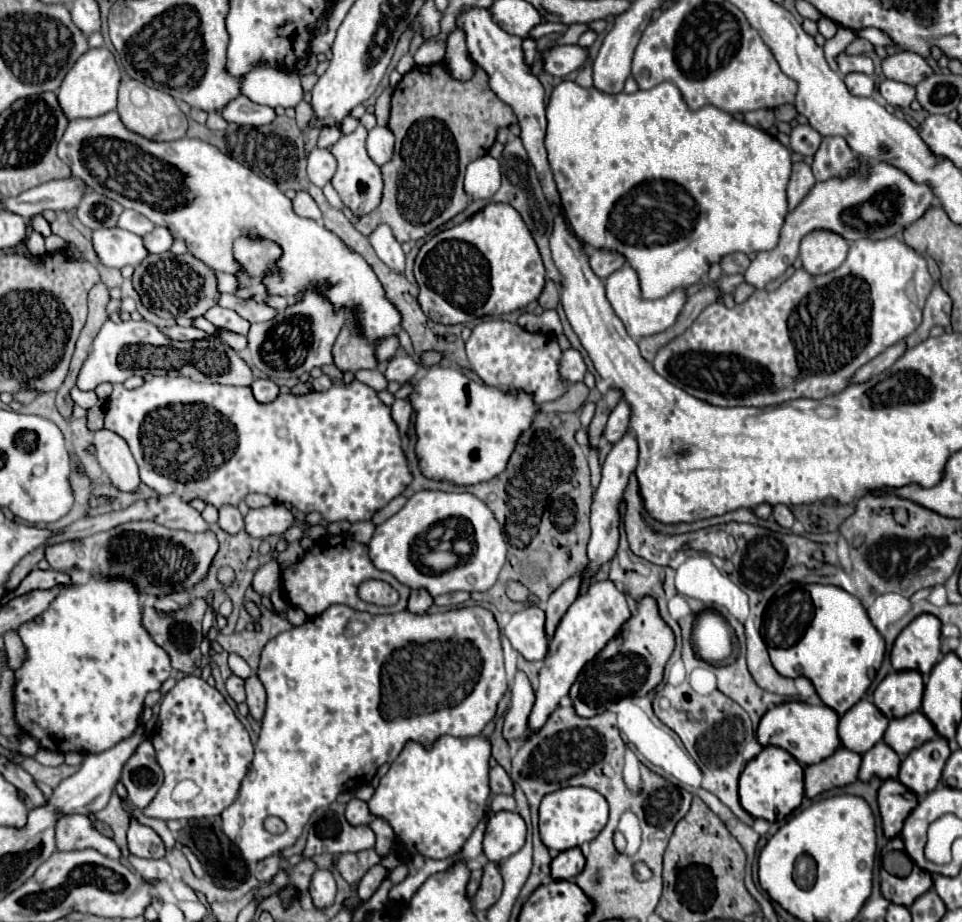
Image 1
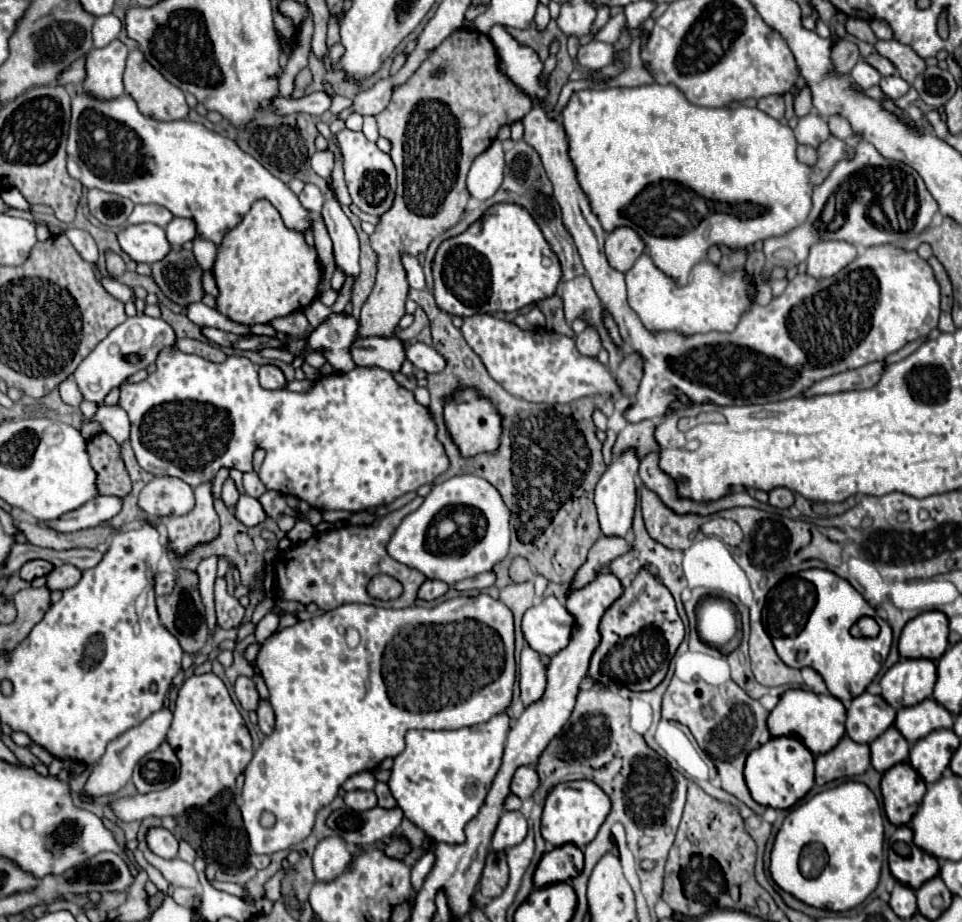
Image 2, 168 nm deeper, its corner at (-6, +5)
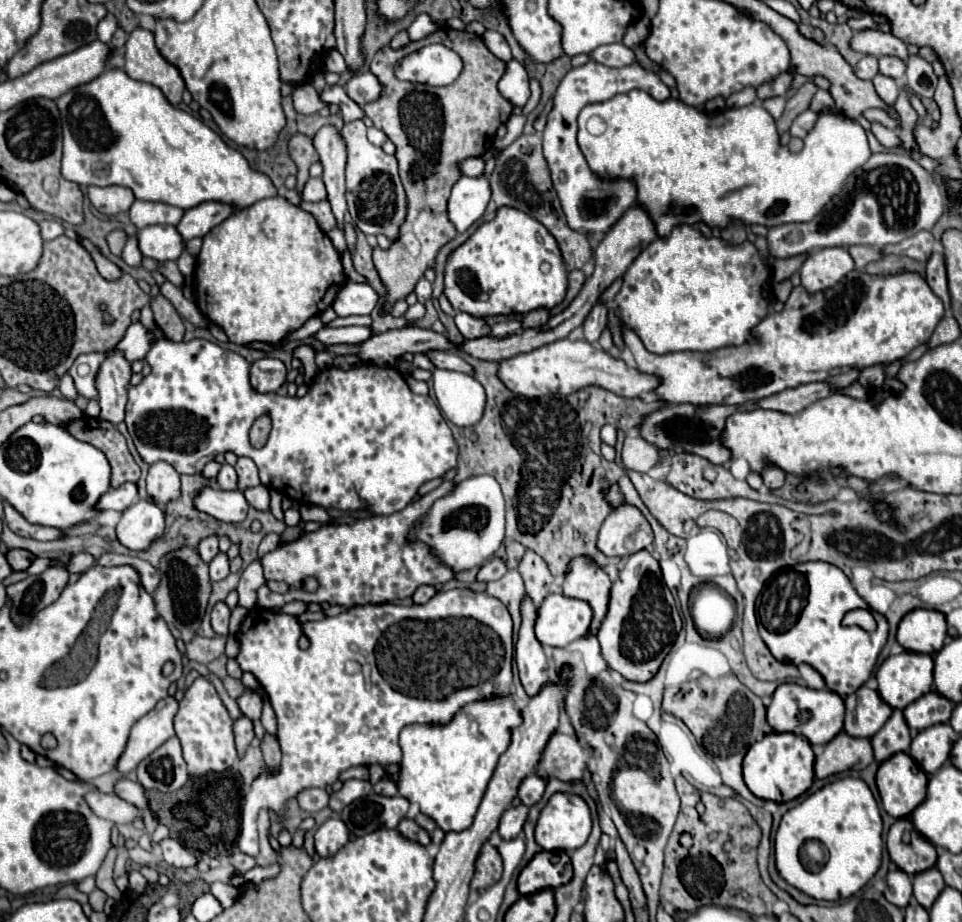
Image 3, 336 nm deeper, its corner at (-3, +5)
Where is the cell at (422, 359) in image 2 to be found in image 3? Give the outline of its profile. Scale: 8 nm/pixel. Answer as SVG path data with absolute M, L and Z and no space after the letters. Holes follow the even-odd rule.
M430 350L426 352L426 356L430 358L430 362L436 366L436 368L442 368L442 370L456 370L456 372L464 372L464 374L470 374L472 368L470 364L466 364L456 352L452 350Z

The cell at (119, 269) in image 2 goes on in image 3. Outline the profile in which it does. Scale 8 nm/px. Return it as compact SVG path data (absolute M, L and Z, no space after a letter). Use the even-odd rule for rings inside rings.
M114 230L114 232L110 232L108 234L108 238L106 238L106 242L108 242L108 248L110 248L110 252L114 254L114 256L122 256L122 248L124 248L124 244L126 244L126 234L124 232L120 232L120 230Z

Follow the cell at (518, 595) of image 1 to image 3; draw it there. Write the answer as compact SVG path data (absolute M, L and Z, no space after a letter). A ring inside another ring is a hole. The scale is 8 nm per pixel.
M506 542L506 566L508 568L516 568L524 556L526 548L522 548L522 544L514 544L514 542Z

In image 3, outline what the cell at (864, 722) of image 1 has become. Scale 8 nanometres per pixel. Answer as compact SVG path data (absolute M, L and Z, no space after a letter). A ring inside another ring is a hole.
M868 686L858 688L858 692L850 694L844 702L844 732L854 738L872 738L892 714L892 708L878 696L876 690L870 690Z

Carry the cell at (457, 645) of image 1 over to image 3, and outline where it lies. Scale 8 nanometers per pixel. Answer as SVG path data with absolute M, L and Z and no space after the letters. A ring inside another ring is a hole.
M438 592L422 606L354 606L338 616L320 622L306 622L304 626L298 624L296 616L254 608L244 618L238 640L240 654L236 662L242 670L252 672L264 686L278 718L276 738L282 750L280 768L274 772L260 772L242 802L242 832L238 848L250 856L258 854L256 816L262 808L278 808L278 818L282 818L286 816L286 804L290 798L306 788L332 786L338 776L352 766L398 764L402 758L398 734L404 726L446 726L466 704L494 696L510 696L512 688L512 618L506 606L486 592ZM300 634L308 636L310 648L302 650L298 646ZM346 660L358 660L362 670L358 674L346 674Z

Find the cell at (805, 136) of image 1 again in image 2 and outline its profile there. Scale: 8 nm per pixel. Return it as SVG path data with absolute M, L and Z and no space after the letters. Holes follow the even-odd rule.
M815 112L801 116L797 122L797 128L795 128L795 138L799 144L809 144L809 146L817 148L823 140L829 138L827 122Z

